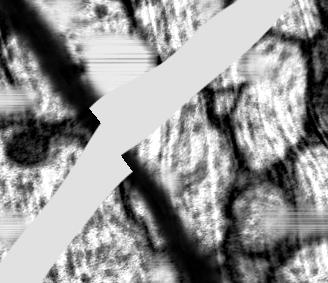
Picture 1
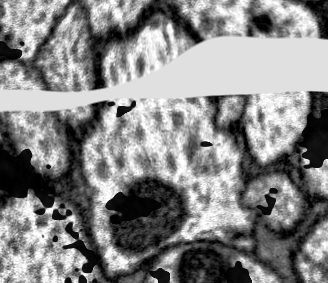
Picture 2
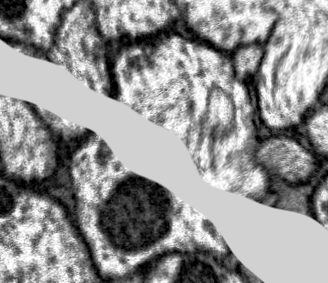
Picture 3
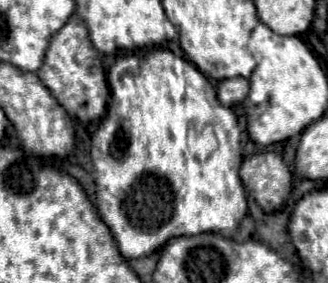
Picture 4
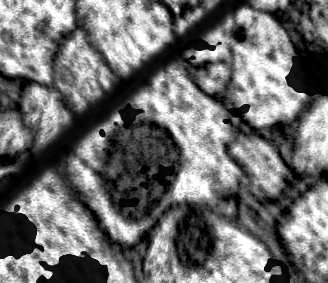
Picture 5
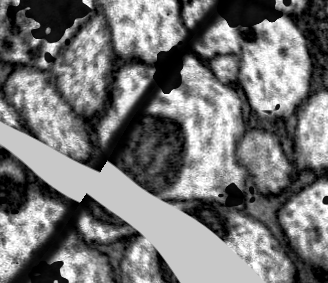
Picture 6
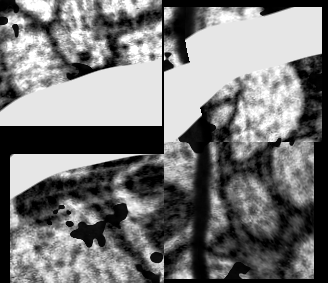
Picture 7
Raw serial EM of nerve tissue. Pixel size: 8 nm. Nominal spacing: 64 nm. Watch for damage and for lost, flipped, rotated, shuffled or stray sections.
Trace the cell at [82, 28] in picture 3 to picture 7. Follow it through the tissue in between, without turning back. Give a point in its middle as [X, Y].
[81, 35]

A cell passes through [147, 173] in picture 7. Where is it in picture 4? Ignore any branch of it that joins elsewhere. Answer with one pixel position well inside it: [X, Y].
[166, 163]

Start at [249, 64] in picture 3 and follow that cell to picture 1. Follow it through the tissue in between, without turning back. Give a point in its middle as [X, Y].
[222, 104]

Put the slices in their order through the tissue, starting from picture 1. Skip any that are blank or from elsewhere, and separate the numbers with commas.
1, 7, 4, 3, 2, 6, 5

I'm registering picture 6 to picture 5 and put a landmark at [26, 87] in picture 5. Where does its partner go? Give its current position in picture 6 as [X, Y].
[17, 71]

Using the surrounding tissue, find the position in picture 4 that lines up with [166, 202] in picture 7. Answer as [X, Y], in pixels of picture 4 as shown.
[155, 193]

